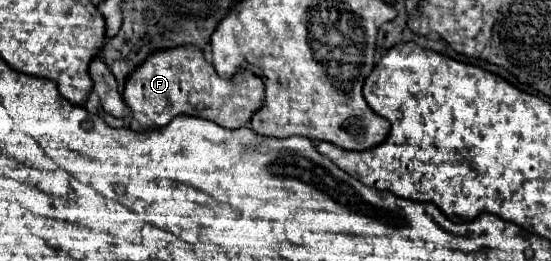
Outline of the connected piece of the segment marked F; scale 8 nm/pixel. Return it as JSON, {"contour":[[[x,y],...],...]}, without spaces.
{"contour":[[[191,44],[149,54],[147,60],[131,72],[123,92],[123,100],[133,112],[131,128],[137,132],[165,126],[179,114],[213,120],[231,130],[241,128],[251,120],[253,110],[261,106],[263,96],[263,82],[253,72],[237,70],[231,80],[221,80],[215,68],[205,60],[203,52]]]}

